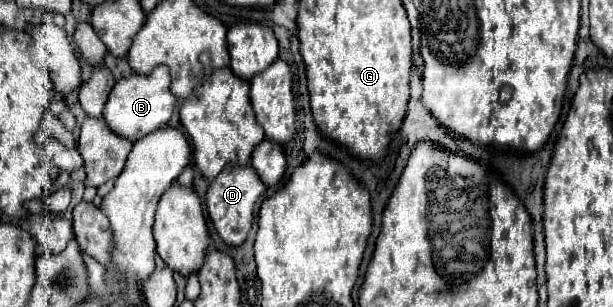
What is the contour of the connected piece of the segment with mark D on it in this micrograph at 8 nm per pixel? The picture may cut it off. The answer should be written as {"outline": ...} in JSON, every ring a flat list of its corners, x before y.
{"outline":[[245,165,245,167,227,167,227,171,221,171,209,185,207,189,207,209,209,209,209,217,219,233,219,237,231,245,231,247,239,247,253,225,253,211,255,211,255,203,261,197,261,193,265,191,265,185,261,183,261,179,255,175,255,169]]}

